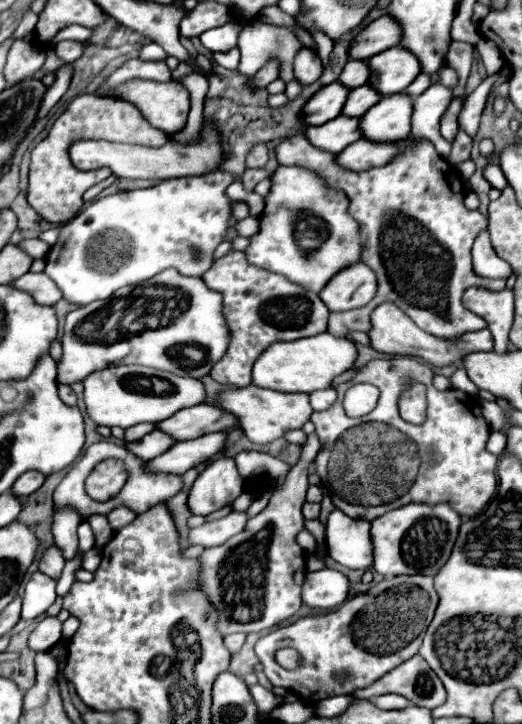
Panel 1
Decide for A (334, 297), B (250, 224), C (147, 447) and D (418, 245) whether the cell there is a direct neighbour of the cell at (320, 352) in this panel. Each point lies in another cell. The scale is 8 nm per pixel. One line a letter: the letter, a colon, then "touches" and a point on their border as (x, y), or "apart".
A: apart
B: apart
C: apart
D: touches (336, 335)

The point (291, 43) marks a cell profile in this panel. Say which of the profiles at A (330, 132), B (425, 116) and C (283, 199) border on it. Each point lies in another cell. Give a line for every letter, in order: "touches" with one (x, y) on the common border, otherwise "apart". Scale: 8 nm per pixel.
A: apart
B: apart
C: apart

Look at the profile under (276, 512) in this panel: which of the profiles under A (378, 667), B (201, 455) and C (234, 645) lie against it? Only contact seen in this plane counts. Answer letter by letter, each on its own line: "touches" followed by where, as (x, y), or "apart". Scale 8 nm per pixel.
A: touches (273, 628)
B: apart
C: touches (234, 633)

